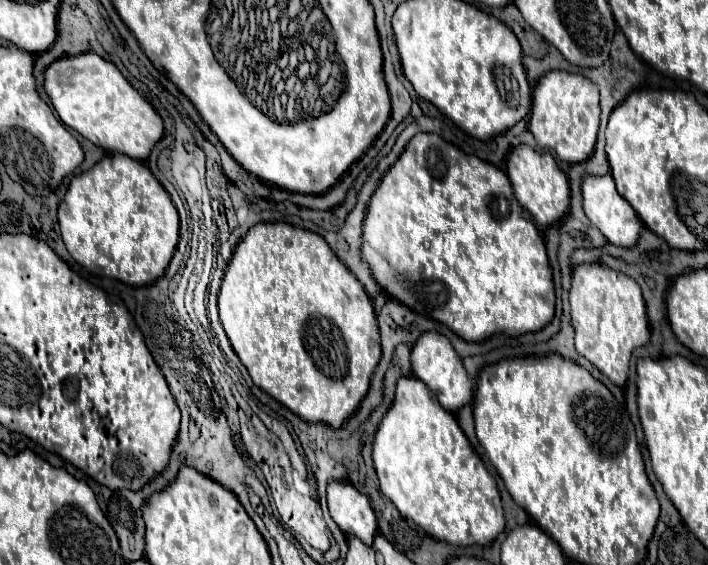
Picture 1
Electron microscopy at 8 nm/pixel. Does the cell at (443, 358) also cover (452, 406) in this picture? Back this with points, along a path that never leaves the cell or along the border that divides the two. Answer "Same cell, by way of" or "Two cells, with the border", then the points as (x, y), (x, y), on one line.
Same cell, by way of (449, 372), (445, 384)

